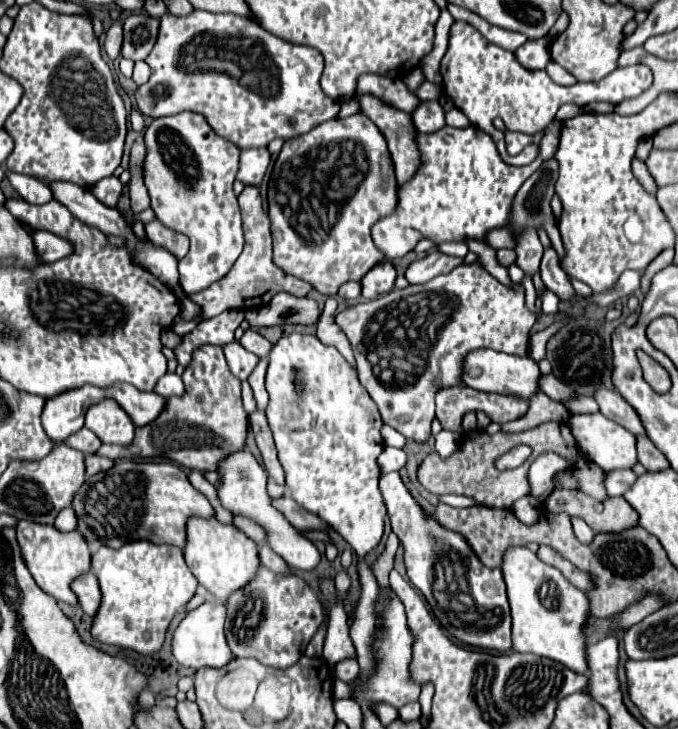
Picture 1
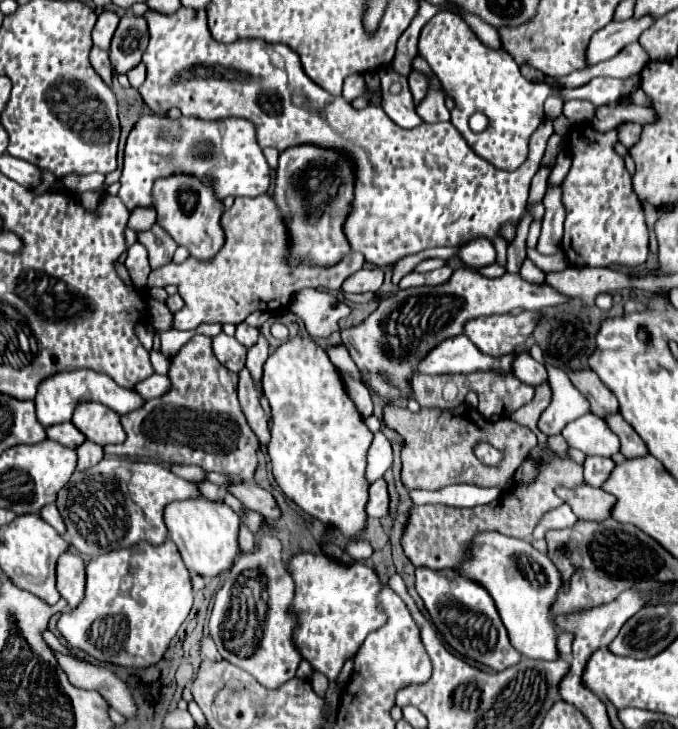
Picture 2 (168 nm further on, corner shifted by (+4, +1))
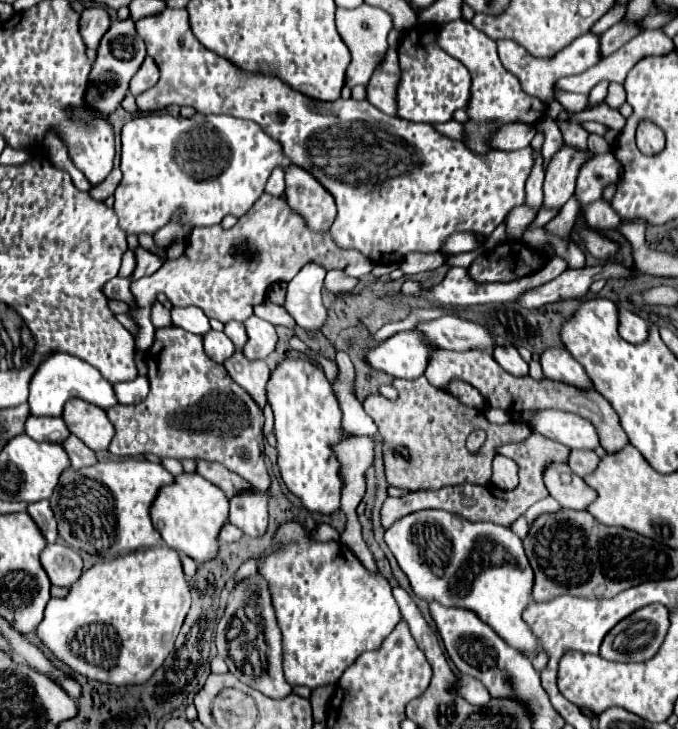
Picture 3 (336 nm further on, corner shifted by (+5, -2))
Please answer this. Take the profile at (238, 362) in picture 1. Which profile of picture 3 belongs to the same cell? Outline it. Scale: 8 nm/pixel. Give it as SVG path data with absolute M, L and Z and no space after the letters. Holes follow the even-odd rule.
M213 329L203 335L203 349L205 349L207 357L211 357L217 363L223 363L225 359L231 357L231 353L235 353L235 345L229 341L229 337L225 337L225 333L213 331Z

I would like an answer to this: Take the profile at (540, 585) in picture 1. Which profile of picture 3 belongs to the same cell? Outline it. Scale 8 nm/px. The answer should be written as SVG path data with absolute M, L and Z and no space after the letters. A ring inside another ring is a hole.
M421 509L395 521L385 531L385 543L419 599L473 611L517 651L539 649L529 625L521 619L525 605L531 603L533 573L521 539L509 527L465 521L443 509Z

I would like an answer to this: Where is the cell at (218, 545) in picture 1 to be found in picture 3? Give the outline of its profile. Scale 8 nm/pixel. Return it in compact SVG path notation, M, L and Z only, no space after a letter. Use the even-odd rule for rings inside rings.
M183 471L173 479L173 483L163 485L157 493L157 499L153 501L149 515L153 521L153 527L161 533L161 539L171 549L177 549L179 553L191 557L193 561L209 561L217 555L219 549L219 529L223 523L227 523L229 513L229 499L217 485L203 479L197 471L187 473Z

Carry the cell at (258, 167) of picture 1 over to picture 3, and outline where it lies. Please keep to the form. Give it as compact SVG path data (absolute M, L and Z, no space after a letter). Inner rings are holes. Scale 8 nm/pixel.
M149 113L149 115L141 115L141 117L133 117L131 121L127 121L121 129L121 171L123 171L123 179L119 183L119 187L115 189L115 213L119 217L119 227L125 231L125 233L135 233L135 235L141 235L141 233L149 233L149 235L155 235L161 227L165 227L169 221L177 219L177 221L183 221L183 225L189 225L189 227L209 227L209 225L217 225L223 221L225 215L233 215L233 217L241 217L245 215L251 205L261 197L261 193L265 191L265 183L271 175L271 171L275 167L281 167L281 169L287 169L289 167L289 159L285 157L285 153L281 151L281 145L271 139L257 123L253 121L245 121L245 119L235 119L235 117L229 117L229 115L193 115L193 117L175 117L171 113Z

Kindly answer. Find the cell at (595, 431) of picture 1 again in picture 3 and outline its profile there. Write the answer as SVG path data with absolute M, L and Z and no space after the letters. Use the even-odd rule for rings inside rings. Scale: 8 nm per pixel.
M539 409L527 423L535 433L559 441L569 449L595 449L599 445L599 437L591 421L567 411Z

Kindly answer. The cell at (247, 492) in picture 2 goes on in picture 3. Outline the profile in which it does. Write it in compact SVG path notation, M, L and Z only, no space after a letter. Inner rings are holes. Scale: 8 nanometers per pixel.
M197 461L197 473L201 473L211 483L215 483L227 497L233 497L233 493L241 493L241 489L249 489L251 487L241 477L233 475L233 471L225 469L221 463Z

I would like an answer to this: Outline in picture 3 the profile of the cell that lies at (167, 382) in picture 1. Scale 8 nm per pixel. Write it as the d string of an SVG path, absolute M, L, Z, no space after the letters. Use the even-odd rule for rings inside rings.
M137 377L133 381L115 383L113 389L115 389L115 397L119 403L133 405L133 403L141 403L147 397L149 381L147 381L147 377Z

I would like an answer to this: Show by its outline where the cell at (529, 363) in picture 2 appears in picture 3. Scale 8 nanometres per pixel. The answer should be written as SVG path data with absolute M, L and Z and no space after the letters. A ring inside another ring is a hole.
M495 347L493 349L493 359L499 361L499 365L511 373L511 375L517 375L517 377L525 377L529 373L529 365L521 359L521 355L517 353L515 347Z

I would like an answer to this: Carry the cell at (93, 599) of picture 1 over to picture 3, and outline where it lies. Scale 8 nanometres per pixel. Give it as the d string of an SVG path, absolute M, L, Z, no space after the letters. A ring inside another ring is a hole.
M59 543L47 545L39 557L41 557L41 565L53 585L69 587L73 581L77 581L77 577L81 577L83 561L81 561L79 553L69 549L67 545L59 545Z

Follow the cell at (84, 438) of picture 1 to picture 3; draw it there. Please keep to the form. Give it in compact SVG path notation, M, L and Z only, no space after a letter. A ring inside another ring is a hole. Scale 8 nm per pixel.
M35 415L27 417L25 433L31 435L31 439L35 441L49 441L49 443L61 443L69 435L61 417L35 417Z

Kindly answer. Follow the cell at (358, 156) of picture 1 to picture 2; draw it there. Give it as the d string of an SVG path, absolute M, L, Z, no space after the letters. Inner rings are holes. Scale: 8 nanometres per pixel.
M300 144L280 152L274 178L274 202L288 230L288 266L306 264L330 268L352 252L344 234L344 222L354 202L354 188L356 164L342 150Z

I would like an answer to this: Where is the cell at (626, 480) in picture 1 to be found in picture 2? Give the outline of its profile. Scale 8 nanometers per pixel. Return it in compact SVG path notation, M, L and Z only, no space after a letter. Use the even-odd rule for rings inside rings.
M588 456L584 462L584 480L586 484L594 488L602 488L602 484L608 480L612 470L616 468L612 458L602 458L602 456Z

